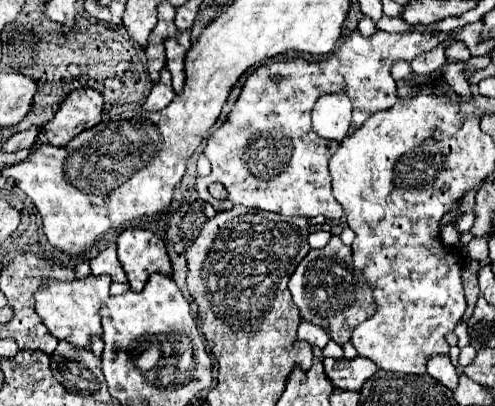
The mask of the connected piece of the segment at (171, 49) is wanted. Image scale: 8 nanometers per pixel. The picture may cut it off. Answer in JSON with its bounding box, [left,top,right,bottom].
[166,32,190,92]

